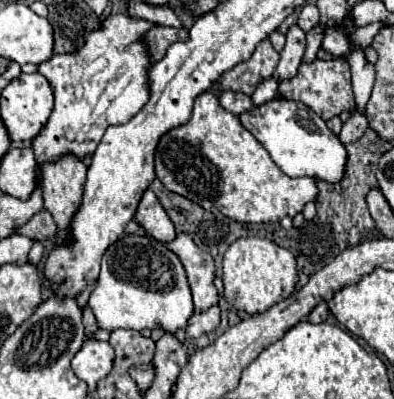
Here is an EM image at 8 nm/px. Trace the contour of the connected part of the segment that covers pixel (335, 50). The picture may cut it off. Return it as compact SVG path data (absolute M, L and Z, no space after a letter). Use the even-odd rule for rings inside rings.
M326 28L322 50L332 56L344 56L348 52L348 36L340 28Z

